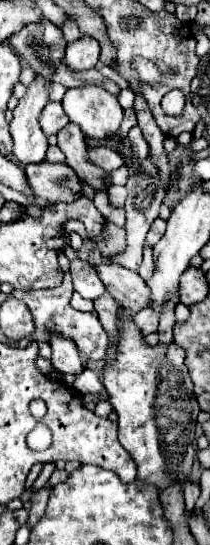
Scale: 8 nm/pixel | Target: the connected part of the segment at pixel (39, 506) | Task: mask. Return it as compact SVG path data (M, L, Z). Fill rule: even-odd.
M47 488L37 490L37 492L41 492L41 494L35 494L35 496L33 496L33 506L31 506L31 510L29 510L29 520L27 520L29 528L33 528L33 526L43 518L45 508L47 508L47 500L49 500L49 494L51 494L51 490L47 490Z

